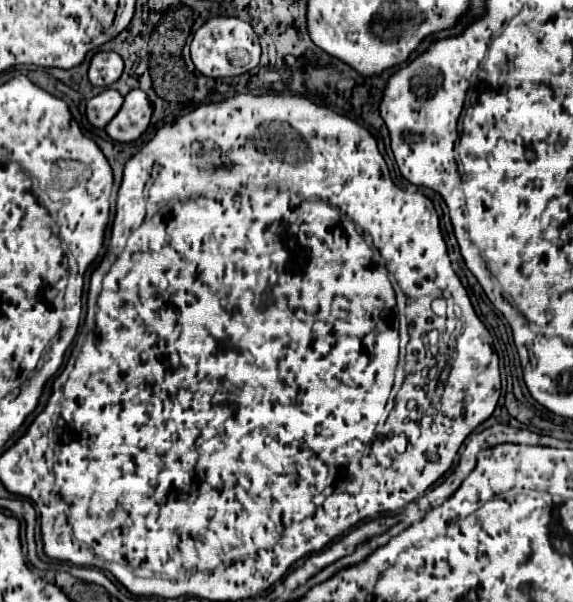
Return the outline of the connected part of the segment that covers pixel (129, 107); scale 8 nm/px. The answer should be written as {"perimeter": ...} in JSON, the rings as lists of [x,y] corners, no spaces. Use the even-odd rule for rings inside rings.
{"perimeter":[[[132,90],[120,108],[120,112],[108,122],[106,132],[110,138],[118,142],[134,142],[138,140],[152,118],[152,104],[142,90]]]}

